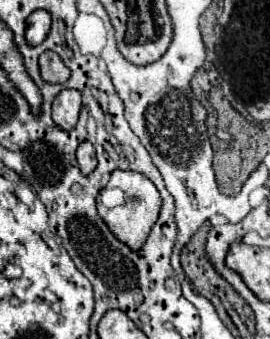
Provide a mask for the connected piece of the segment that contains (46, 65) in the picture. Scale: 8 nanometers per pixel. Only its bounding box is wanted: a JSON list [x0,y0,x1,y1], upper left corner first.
[40,52,70,84]

